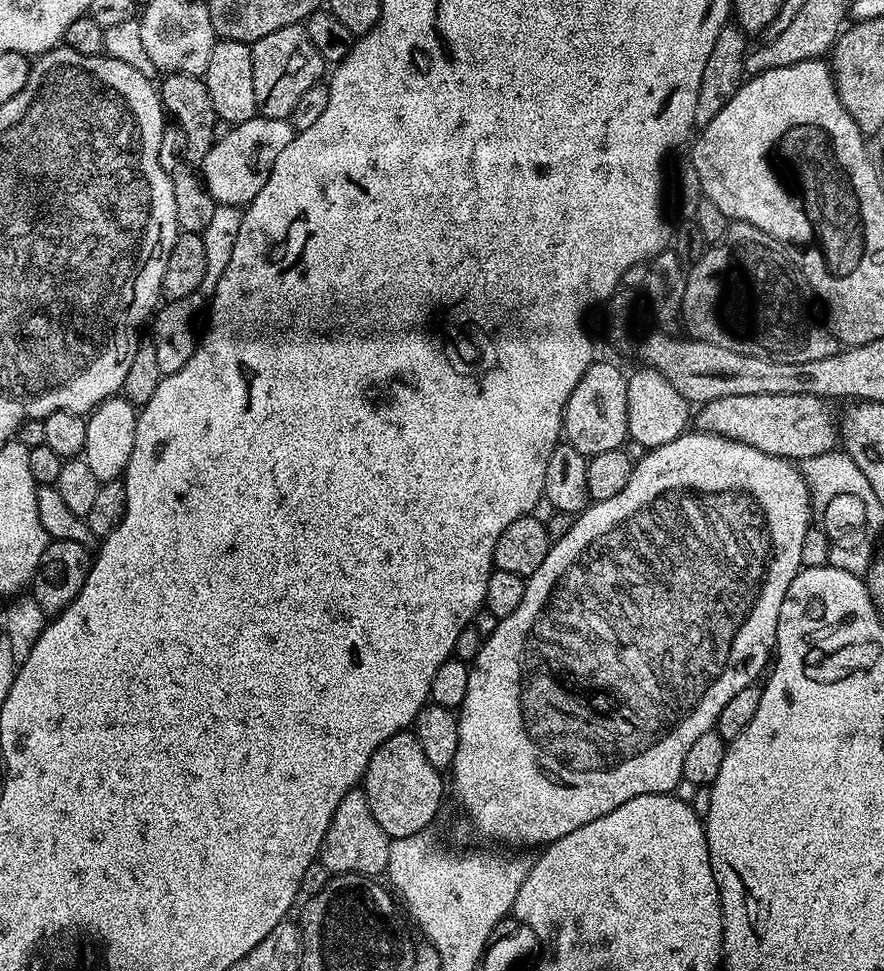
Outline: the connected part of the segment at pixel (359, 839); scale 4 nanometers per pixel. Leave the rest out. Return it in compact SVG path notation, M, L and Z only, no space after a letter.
M353 790L338 802L334 818L324 835L319 860L330 874L349 872L355 876L376 878L387 869L390 858L390 837L378 826L374 814L370 814L370 802L362 790Z

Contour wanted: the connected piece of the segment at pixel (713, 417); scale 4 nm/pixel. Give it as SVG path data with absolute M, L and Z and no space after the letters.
M742 394L699 405L697 412L700 413L697 416L695 413L694 424L701 432L737 440L768 456L782 456L793 462L803 462L837 447L838 416L832 413L831 406L822 396Z

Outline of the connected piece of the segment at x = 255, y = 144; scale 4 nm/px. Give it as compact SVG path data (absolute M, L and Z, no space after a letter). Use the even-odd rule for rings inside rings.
M259 114L246 122L232 125L230 134L212 145L210 154L206 154L202 165L202 179L217 205L248 205L256 197L258 190L266 186L266 178L270 178L270 170L274 170L278 154L282 154L282 150L290 146L296 134L297 129L288 120L275 120Z

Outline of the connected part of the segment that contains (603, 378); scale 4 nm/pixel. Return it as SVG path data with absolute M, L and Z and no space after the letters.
M594 362L588 367L586 374L582 374L564 411L563 435L567 443L572 444L574 450L578 450L586 458L606 454L606 450L621 447L628 440L628 376L620 373L612 364L600 363Z

